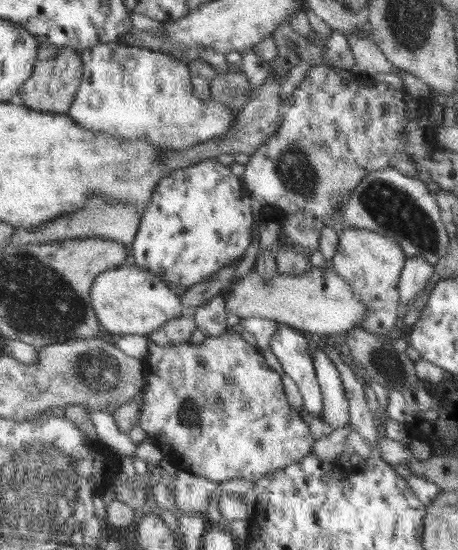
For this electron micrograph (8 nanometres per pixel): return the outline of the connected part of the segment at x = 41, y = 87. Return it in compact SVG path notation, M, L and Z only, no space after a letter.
M41 45L37 49L37 61L29 79L23 82L16 101L26 108L39 112L65 114L78 91L84 86L83 62L78 50L66 46Z

